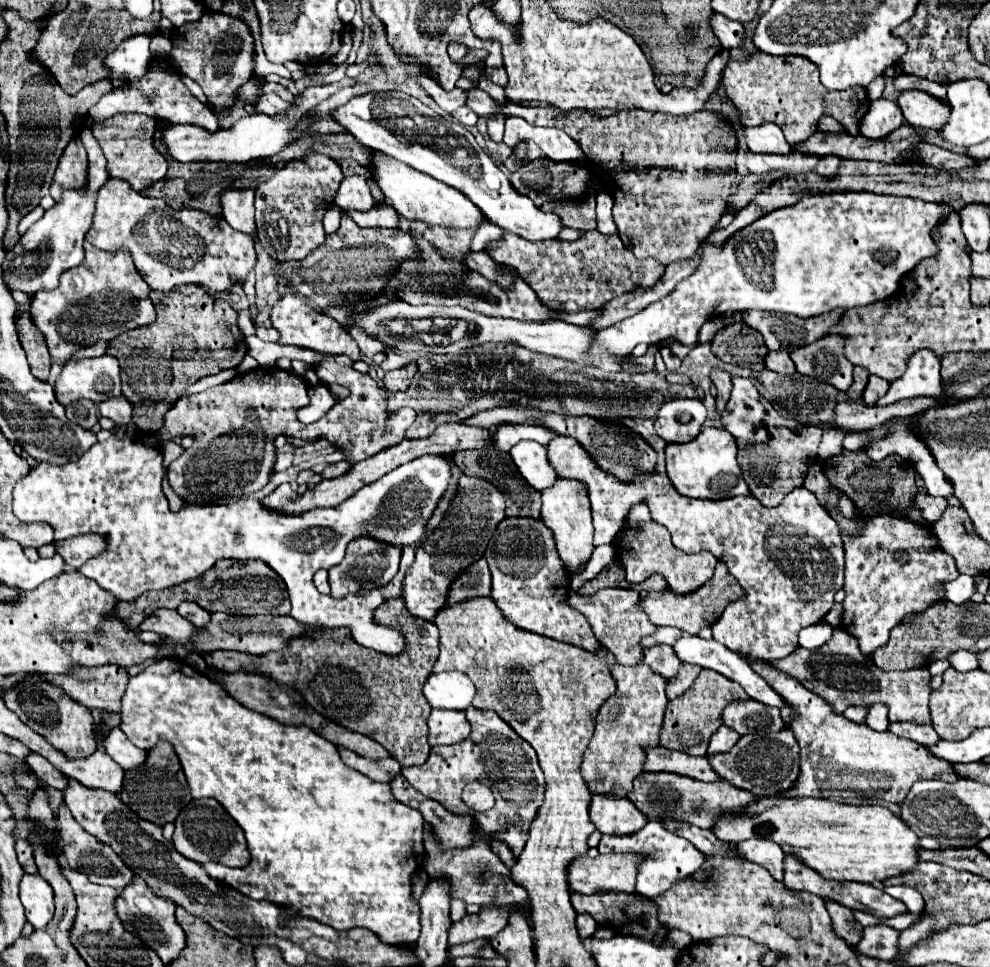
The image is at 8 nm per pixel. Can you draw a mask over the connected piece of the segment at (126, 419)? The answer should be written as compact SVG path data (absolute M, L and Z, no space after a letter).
M123 396L119 398L111 398L99 404L99 413L102 417L111 419L116 426L122 428L132 421L133 406L123 400Z

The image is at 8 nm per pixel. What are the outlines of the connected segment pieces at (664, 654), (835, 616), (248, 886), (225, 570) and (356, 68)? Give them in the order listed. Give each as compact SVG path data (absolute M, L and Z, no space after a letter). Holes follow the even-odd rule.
M655 646L643 650L641 664L647 664L655 674L661 674L661 678L673 678L681 666L681 660L673 652L671 646Z
M835 602L833 610L829 610L829 614L825 614L825 618L823 618L821 622L823 622L823 624L829 624L829 626L833 626L833 628L839 628L839 626L841 626L841 610L843 610L843 606Z
M179 660L153 662L141 674L129 678L127 690L125 690L123 698L121 698L121 730L125 732L125 736L135 746L139 746L143 750L149 750L153 744L157 744L159 741L173 744L173 750L179 756L179 762L181 762L183 772L187 776L193 798L203 798L203 796L215 798L227 810L227 814L243 828L245 838L247 838L247 846L251 848L251 862L243 868L229 868L212 862L203 864L203 870L209 872L209 876L215 882L221 882L221 884L225 884L225 886L229 886L233 890L239 890L247 898L269 900L269 902L281 906L287 914L307 916L307 918L319 920L321 924L327 924L327 926L331 926L335 930L349 930L349 928L357 928L357 926L367 928L373 934L379 934L385 944L411 942L411 940L419 938L419 904L415 904L413 898L411 898L411 876L423 864L423 854L425 854L425 848L423 848L423 818L411 806L405 806L405 804L397 802L393 798L391 790L389 790L389 784L373 782L373 780L365 778L361 772L345 766L341 762L341 756L339 756L339 750L337 750L335 744L321 738L319 734L315 734L307 726L287 726L287 724L281 724L281 722L273 720L273 718L261 714L261 712L247 710L245 706L235 702L217 682L209 680L203 674L197 674L197 670L193 670L191 666L187 666L187 664L179 662ZM413 848L415 848L415 864L407 864L413 858Z
M219 560L211 570L207 570L203 576L177 584L169 590L153 592L153 594L141 594L141 598L133 602L119 602L113 608L113 614L121 618L131 630L137 630L143 618L147 618L155 608L177 608L181 602L195 602L201 604L207 612L229 612L229 614L241 614L241 616L253 616L253 614L289 614L291 602L285 590L283 580L279 574L275 574L265 562L261 560Z
M371 54L367 62L364 62L362 64L350 65L346 71L346 75L353 78L358 77L361 73L365 71L365 69L369 68L369 66L371 66L371 64L373 64L375 60L377 60L377 54Z

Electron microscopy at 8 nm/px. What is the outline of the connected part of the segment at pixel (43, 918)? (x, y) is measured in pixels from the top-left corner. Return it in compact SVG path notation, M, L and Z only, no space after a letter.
M23 874L19 882L19 898L27 922L31 922L33 928L45 928L53 918L53 888L39 874Z

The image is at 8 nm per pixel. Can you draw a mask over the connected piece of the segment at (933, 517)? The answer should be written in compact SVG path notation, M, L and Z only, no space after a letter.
M915 474L915 484L917 484L917 494L915 494L915 500L913 500L913 508L917 508L921 512L925 522L935 524L941 518L941 514L945 512L947 500L927 494L925 482L923 482L923 478L919 474Z

